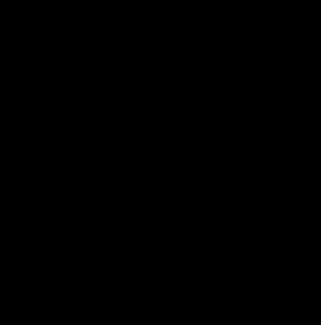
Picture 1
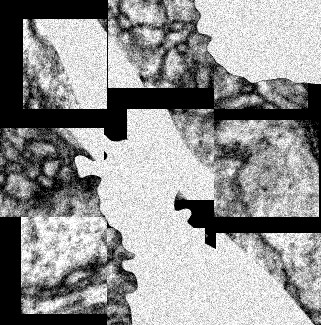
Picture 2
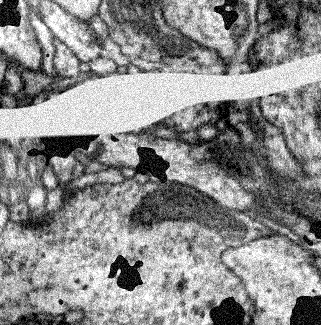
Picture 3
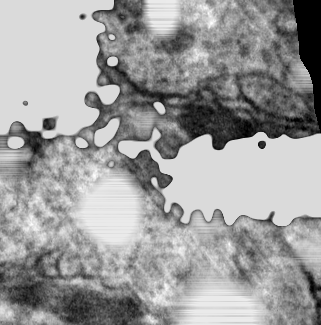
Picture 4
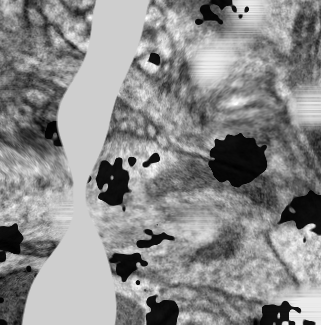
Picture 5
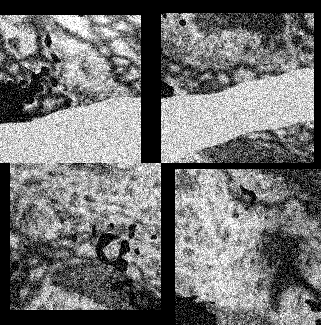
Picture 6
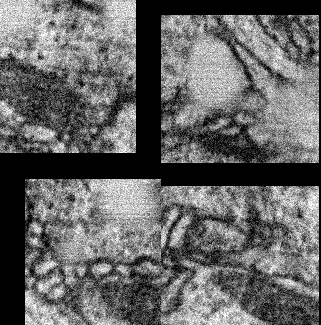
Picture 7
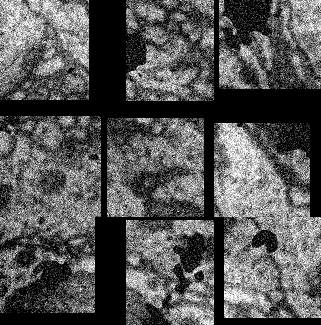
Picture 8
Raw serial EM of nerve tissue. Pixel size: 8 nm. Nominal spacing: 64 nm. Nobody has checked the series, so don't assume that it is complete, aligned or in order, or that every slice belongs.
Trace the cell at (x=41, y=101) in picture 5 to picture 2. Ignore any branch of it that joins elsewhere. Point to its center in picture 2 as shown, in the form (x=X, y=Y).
(x=41, y=150)

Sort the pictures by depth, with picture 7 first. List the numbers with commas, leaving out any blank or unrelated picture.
7, 6, 4, 3, 5, 8, 2

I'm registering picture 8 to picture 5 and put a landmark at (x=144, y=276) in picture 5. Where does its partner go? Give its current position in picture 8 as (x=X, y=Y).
(x=151, y=267)

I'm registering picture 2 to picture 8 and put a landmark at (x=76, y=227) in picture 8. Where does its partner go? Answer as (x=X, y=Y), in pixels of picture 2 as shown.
(x=77, y=257)

